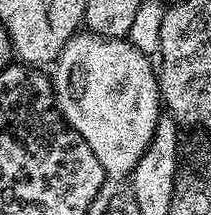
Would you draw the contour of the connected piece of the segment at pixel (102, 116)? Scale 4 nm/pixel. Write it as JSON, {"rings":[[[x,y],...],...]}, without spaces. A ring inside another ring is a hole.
{"rings":[[[78,31],[51,69],[53,97],[65,122],[95,151],[106,174],[128,178],[147,151],[155,123],[163,115],[158,70],[127,39]]]}

